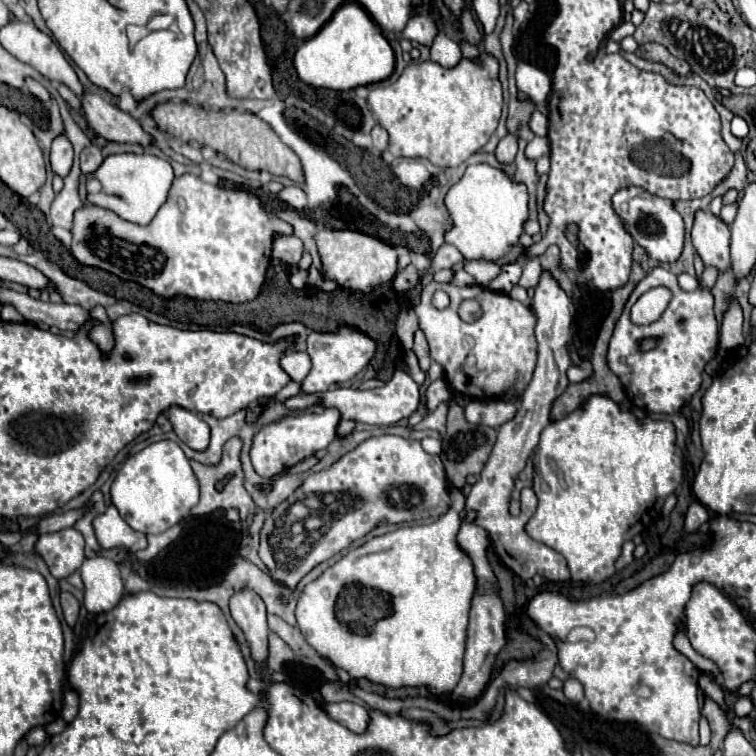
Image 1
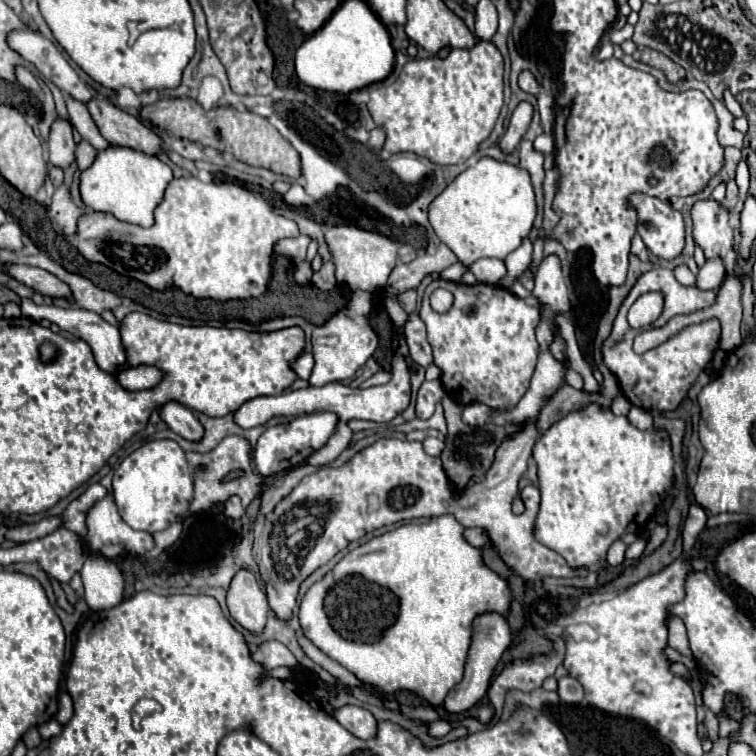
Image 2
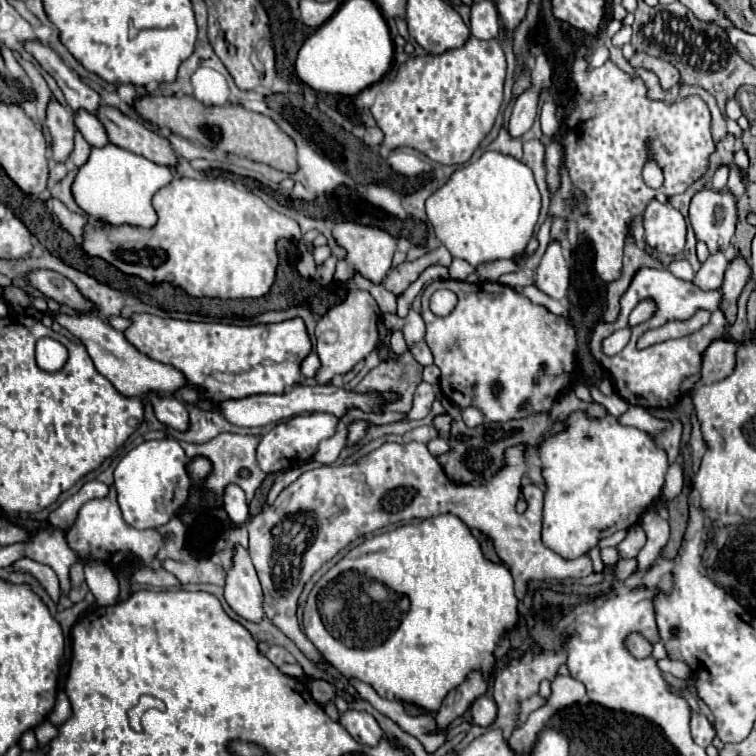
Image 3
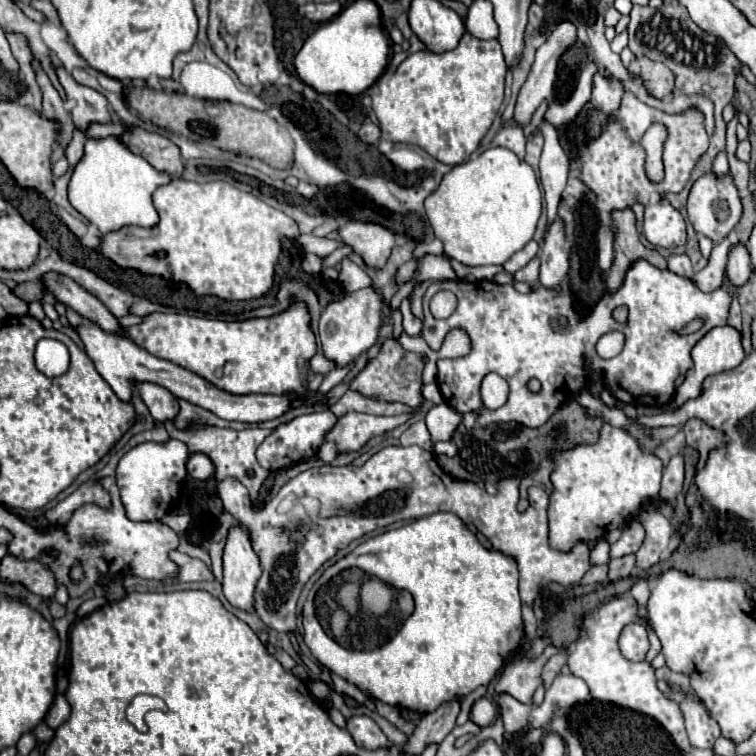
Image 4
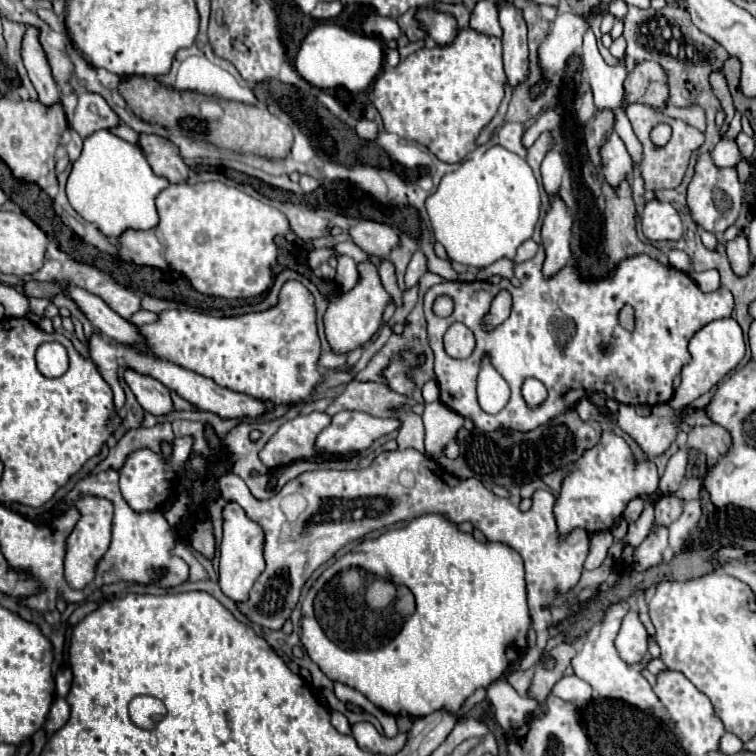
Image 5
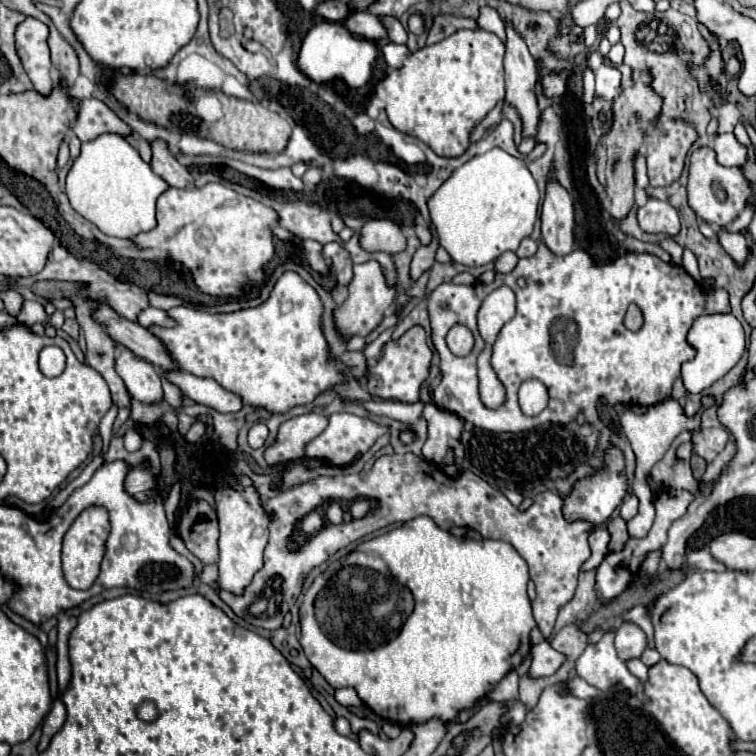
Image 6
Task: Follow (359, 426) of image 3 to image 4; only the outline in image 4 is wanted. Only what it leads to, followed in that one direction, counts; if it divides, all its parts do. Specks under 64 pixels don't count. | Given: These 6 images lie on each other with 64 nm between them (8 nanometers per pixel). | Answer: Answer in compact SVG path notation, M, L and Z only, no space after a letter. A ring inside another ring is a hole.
M350 412L338 420L338 424L328 432L326 440L336 442L338 452L360 450L372 436L392 430L392 428L408 422L412 416L414 416L414 412L408 412L402 416L390 416L390 418Z

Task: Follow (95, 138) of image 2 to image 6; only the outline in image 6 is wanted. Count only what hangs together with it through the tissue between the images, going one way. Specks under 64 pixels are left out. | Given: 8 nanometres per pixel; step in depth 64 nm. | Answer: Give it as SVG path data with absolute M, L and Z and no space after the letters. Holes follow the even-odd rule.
M132 132L132 134L128 134L128 136L124 136L138 152L140 152L140 156L146 160L146 162L150 162L150 158L152 158L152 150L150 150L150 144L138 134L138 132Z

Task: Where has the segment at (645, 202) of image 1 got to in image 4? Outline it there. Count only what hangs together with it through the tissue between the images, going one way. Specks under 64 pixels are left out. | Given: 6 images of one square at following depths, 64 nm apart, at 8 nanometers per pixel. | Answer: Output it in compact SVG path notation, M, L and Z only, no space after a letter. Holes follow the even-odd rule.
M654 204L644 210L644 238L652 246L676 248L686 242L686 222L670 204Z

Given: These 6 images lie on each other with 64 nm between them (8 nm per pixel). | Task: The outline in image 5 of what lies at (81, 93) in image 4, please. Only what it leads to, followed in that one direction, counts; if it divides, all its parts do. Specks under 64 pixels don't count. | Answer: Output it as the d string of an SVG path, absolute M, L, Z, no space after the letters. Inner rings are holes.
M82 92L76 94L78 98L78 106L74 110L74 118L70 122L70 126L82 136L90 136L96 130L104 130L104 128L112 128L118 124L118 116L114 114L114 110L108 106L108 102L94 92Z

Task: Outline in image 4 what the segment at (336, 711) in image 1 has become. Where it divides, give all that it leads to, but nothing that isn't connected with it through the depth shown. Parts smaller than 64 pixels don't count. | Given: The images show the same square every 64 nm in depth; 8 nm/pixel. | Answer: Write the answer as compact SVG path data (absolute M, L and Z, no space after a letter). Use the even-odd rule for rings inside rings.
M352 716L350 722L346 722L346 730L354 738L354 742L362 748L376 750L388 744L386 736L370 716Z

